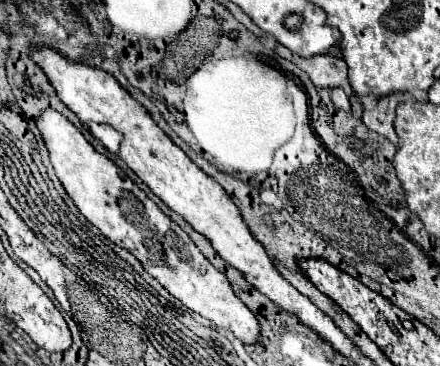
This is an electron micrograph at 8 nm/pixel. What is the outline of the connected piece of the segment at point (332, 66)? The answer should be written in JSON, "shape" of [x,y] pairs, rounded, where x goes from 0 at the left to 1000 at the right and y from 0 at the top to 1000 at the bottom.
{"shape":[[[632,126],[627,142],[641,158],[668,169],[682,191],[691,191],[705,208],[705,219],[714,224],[714,235],[723,235],[723,240],[777,240],[791,268],[805,262],[805,246],[795,240],[795,224],[791,224],[791,186],[786,186],[786,169],[777,158],[750,153],[750,148],[682,158],[682,153],[668,153],[645,126]]]}

